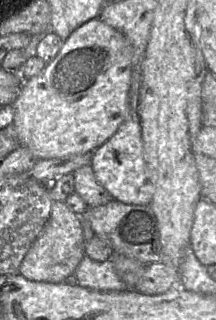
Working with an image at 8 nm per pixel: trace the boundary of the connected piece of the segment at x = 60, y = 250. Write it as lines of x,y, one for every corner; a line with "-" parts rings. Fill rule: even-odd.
52,201
48,221
24,256
19,274
31,281
62,283
74,272
85,255
81,217
70,211
64,202

